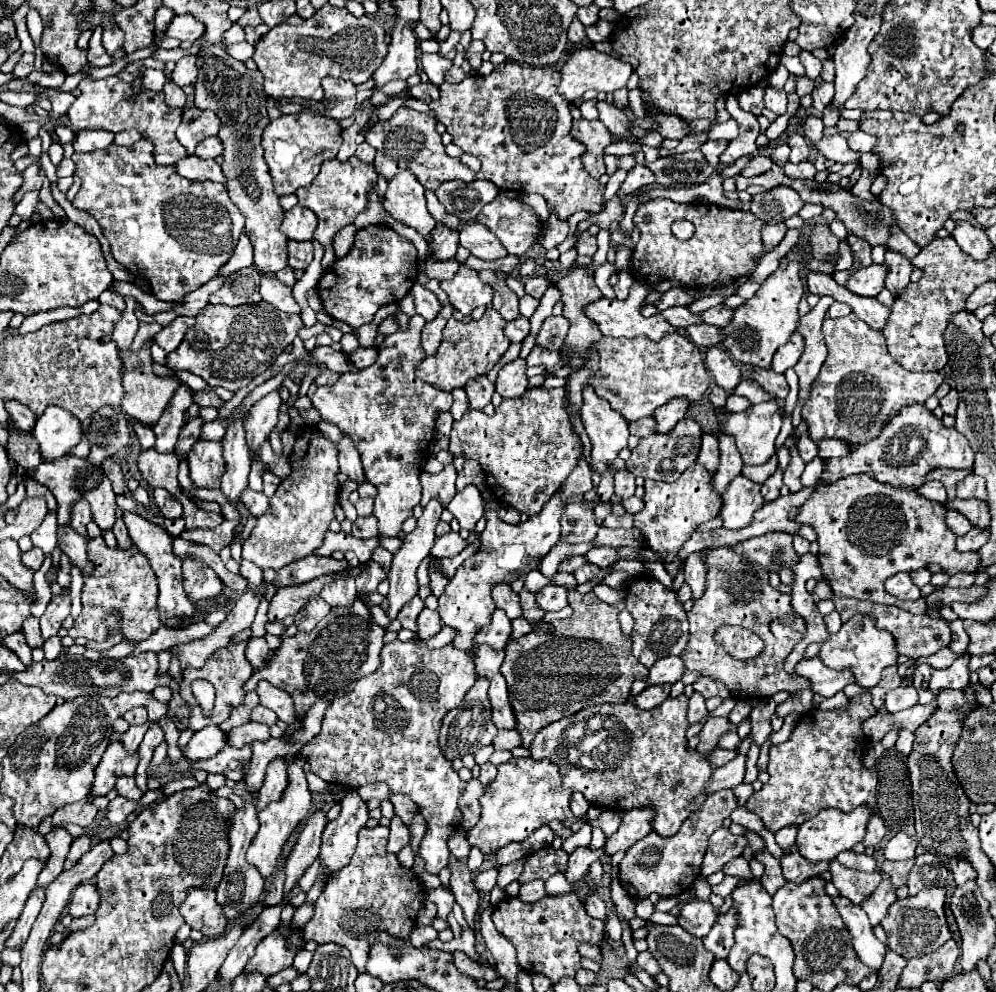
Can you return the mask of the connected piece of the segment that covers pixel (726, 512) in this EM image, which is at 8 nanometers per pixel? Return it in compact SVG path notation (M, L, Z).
M745 476L733 478L727 490L721 494L721 498L723 498L723 508L719 516L723 518L723 526L729 530L741 530L749 526L755 510L763 506L761 484L751 482Z

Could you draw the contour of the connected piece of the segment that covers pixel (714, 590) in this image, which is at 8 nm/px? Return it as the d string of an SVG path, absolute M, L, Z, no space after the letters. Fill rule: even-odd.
M713 548L705 554L705 594L693 604L689 612L689 642L681 658L685 658L687 670L701 670L703 674L721 680L731 696L739 699L771 698L775 692L797 692L811 688L805 678L797 674L787 674L783 662L793 646L803 638L807 626L805 620L791 608L789 594L781 594L771 588L769 572L765 566L749 562L745 556L729 548ZM723 624L735 624L743 628L753 628L753 632L765 642L765 648L757 660L735 660L731 658L719 642L715 642L715 630Z

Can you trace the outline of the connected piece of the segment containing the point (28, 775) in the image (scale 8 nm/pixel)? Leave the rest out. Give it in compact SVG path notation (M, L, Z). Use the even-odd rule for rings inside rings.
M145 692L119 694L117 698L91 694L55 706L41 722L29 726L3 758L1 792L15 800L13 810L17 822L37 828L39 822L45 816L51 816L57 808L85 798L95 778L93 770L109 744L113 732L111 722L135 706L149 706L149 718L153 722L159 722L167 714L167 704L157 702Z

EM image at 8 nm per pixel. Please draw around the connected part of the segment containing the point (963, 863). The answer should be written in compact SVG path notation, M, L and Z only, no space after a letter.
M949 858L949 864L947 866L953 872L953 878L955 878L955 884L957 886L959 884L965 884L967 880L977 878L977 872L973 870L973 866L967 860L963 860L963 858Z

